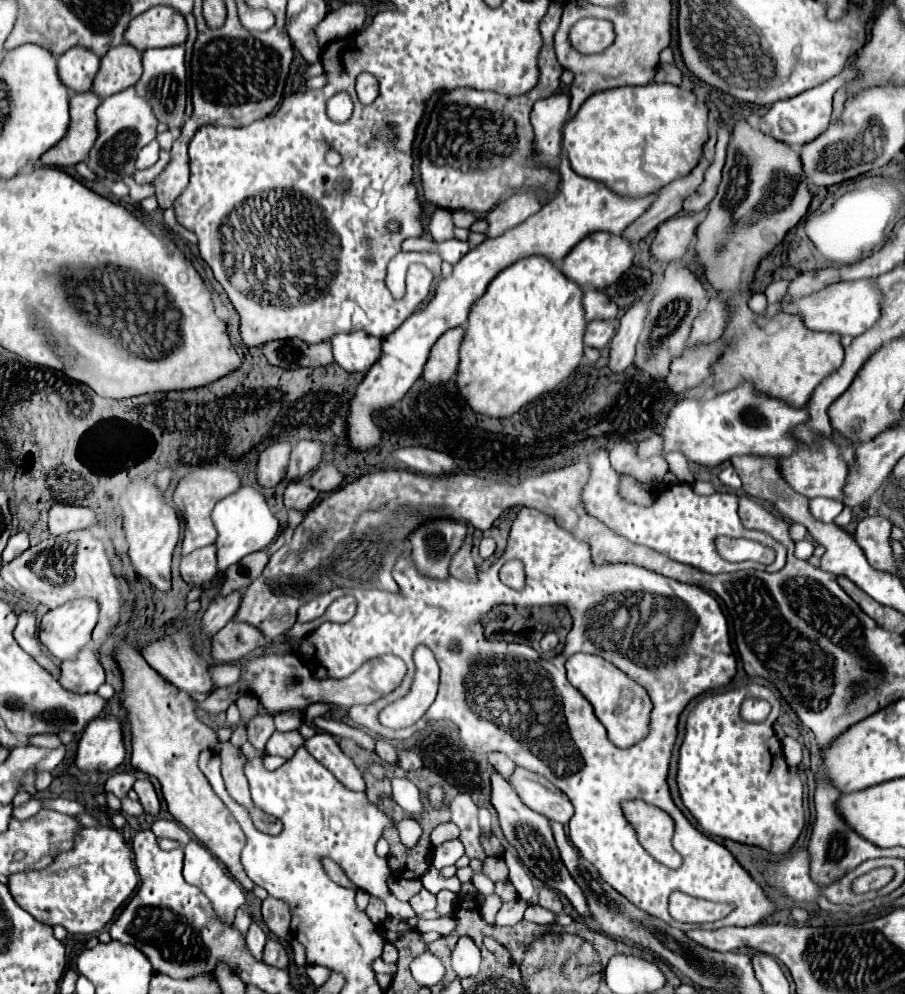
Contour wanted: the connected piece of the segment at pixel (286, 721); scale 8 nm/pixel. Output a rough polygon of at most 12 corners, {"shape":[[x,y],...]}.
{"shape":[[301,713],[273,715],[275,731],[293,731],[303,723]]}

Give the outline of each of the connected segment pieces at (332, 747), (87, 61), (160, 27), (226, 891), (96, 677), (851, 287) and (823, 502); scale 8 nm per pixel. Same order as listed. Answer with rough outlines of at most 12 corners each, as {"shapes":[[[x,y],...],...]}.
{"shapes":[[[329,733],[305,741],[307,751],[347,789],[365,791],[353,761]],[[71,47],[59,61],[59,77],[77,93],[89,91],[101,59]],[[167,5],[131,19],[139,51],[187,41],[185,17]],[[195,839],[185,847],[183,877],[233,923],[243,887]],[[89,645],[61,661],[59,683],[97,693],[105,671]],[[875,279],[829,285],[787,307],[813,331],[857,337],[883,311]],[[825,497],[811,499],[809,509],[815,519],[831,523],[843,503]]]}

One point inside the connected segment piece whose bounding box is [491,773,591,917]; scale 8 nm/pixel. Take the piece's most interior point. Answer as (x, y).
(529, 832)

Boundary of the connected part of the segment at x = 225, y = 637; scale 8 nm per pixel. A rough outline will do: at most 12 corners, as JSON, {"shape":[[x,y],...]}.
{"shape":[[231,621],[213,635],[211,657],[237,663],[267,641]]}

